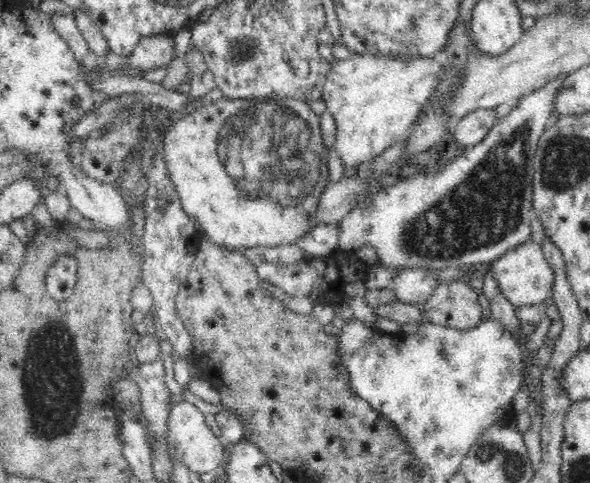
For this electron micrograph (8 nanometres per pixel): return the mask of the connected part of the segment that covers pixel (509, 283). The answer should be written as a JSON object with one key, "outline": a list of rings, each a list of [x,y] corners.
{"outline":[[[532,239],[527,240],[521,245],[517,245],[517,248],[511,249],[503,257],[499,257],[497,261],[493,261],[486,267],[496,279],[506,299],[516,308],[537,305],[545,301],[547,297],[550,297],[556,275],[553,273],[553,268],[545,260],[542,246]]]}

